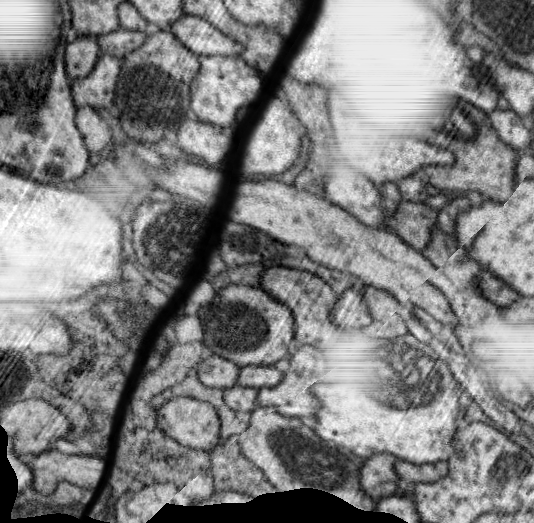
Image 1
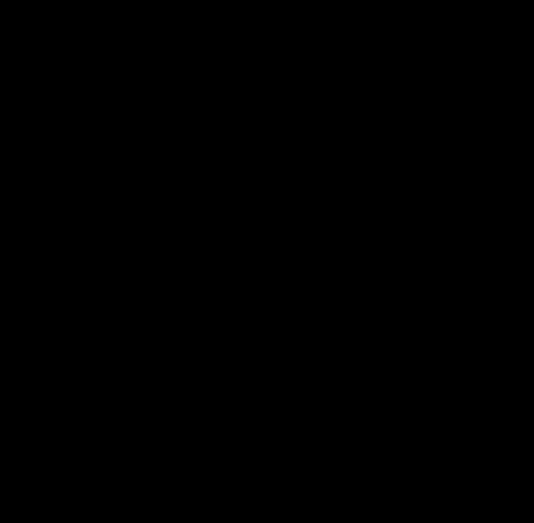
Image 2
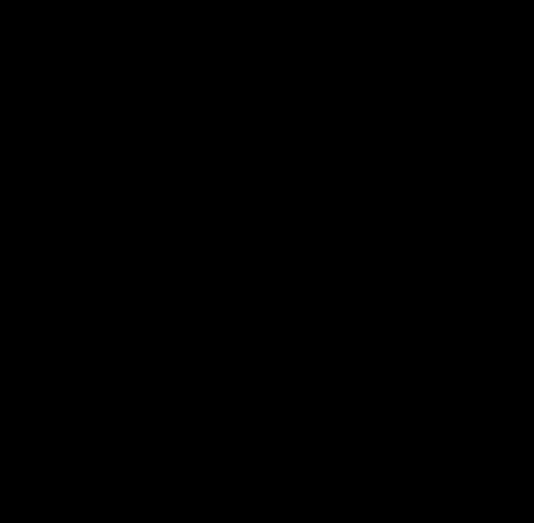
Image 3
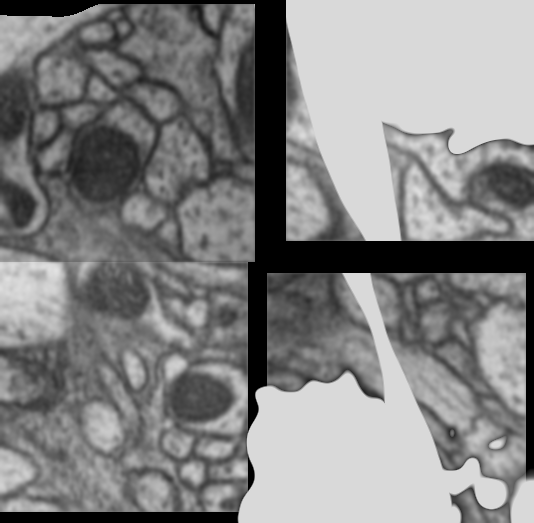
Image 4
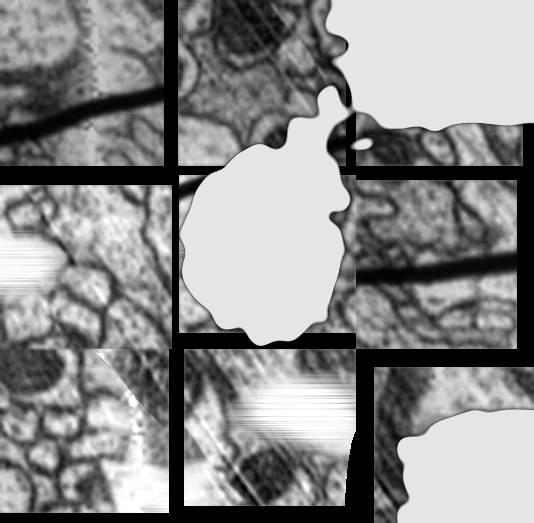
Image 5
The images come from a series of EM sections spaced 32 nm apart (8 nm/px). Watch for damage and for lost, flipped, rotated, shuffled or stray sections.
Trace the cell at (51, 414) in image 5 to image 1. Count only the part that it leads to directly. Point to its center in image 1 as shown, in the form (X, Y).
(255, 377)

